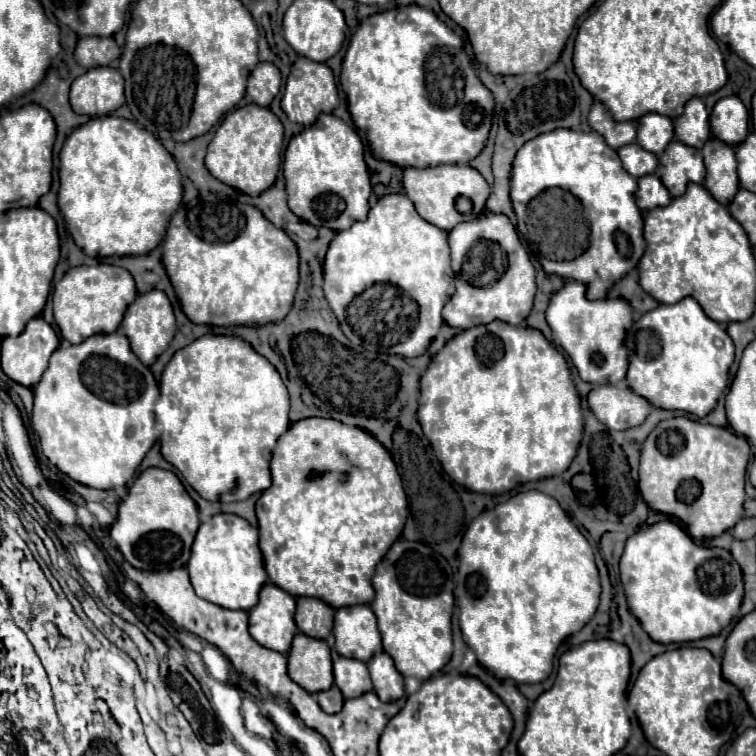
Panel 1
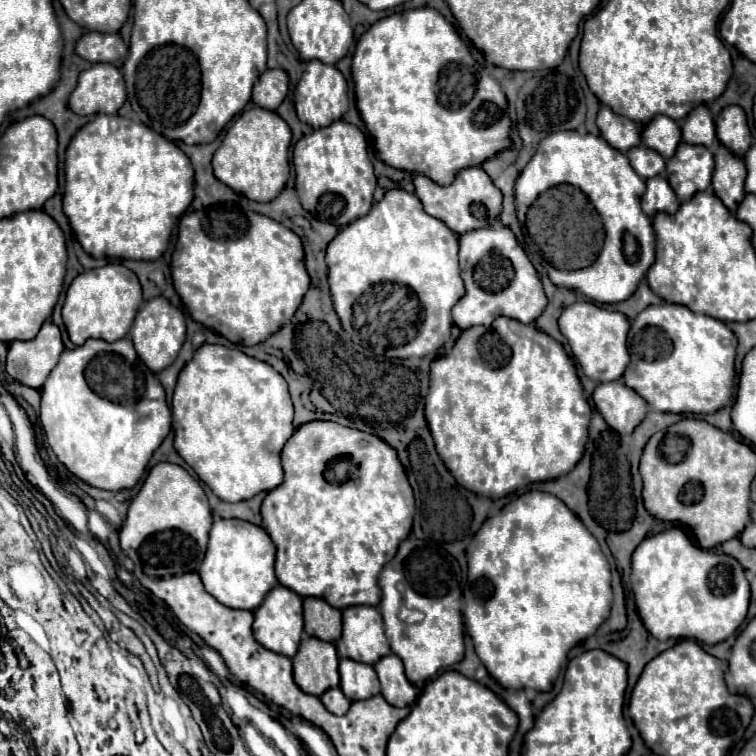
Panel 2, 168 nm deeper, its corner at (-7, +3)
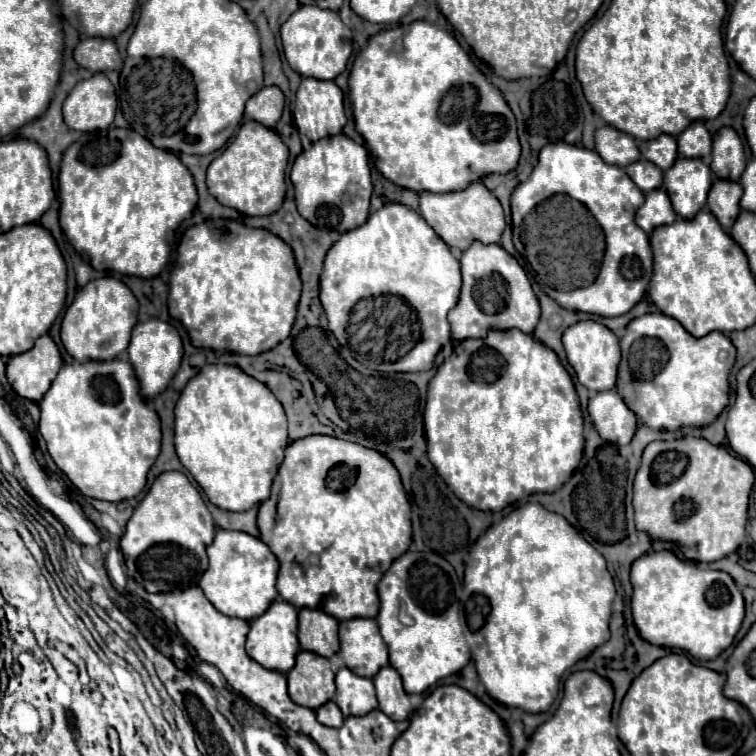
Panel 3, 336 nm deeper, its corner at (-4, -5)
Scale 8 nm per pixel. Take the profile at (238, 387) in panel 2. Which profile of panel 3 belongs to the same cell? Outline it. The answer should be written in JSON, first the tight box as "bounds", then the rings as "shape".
{"bounds":[174,365,288,511],"shape":[[[204,365],[202,371],[188,381],[188,387],[184,387],[176,403],[174,443],[180,463],[192,473],[210,503],[224,511],[248,511],[270,495],[272,481],[288,445],[286,427],[284,407],[264,383],[232,365]]]}

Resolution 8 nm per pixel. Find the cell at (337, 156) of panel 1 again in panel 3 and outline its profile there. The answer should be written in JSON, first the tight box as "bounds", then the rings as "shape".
{"bounds":[290,133,372,233],"shape":[[[344,133],[320,139],[310,149],[302,151],[292,165],[290,179],[294,183],[298,211],[314,227],[344,233],[366,223],[372,195],[368,151],[364,145],[354,143]]]}

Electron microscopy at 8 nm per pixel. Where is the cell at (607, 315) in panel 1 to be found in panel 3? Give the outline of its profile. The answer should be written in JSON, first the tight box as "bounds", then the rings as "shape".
{"bounds":[564,321,620,391],"shape":[[[580,321],[564,331],[564,349],[568,363],[574,367],[578,381],[588,391],[608,391],[616,385],[616,363],[620,363],[618,337],[604,325],[594,321]]]}

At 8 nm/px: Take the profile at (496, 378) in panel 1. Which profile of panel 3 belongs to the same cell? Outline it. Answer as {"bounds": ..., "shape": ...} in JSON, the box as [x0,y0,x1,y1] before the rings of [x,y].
{"bounds":[423,329,584,511],"shape":[[[520,329],[490,331],[484,339],[462,341],[428,385],[423,423],[430,463],[460,501],[480,511],[502,511],[524,493],[560,489],[577,470],[584,451],[584,419],[568,371],[550,347]]]}

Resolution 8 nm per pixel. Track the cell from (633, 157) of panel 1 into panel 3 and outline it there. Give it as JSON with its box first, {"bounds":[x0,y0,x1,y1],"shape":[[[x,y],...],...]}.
{"bounds":[624,159,664,193],"shape":[[[646,159],[630,163],[628,167],[624,167],[624,171],[628,173],[628,177],[636,183],[636,187],[642,193],[654,191],[654,189],[658,189],[662,185],[662,177],[664,177],[662,171],[654,163],[648,163]]]}

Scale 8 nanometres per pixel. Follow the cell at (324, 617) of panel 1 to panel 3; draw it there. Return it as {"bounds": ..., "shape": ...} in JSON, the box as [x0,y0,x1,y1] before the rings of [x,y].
{"bounds":[298,609,338,657],"shape":[[[320,609],[298,611],[298,641],[304,651],[332,657],[338,651],[338,621]]]}

